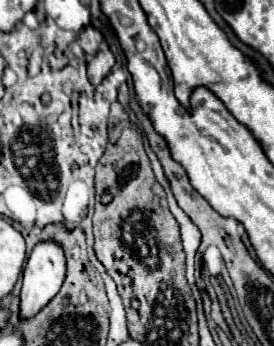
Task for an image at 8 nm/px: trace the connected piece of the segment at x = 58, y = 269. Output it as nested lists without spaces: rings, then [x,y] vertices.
[[[53,241],[39,243],[27,259],[21,287],[19,317],[35,317],[61,289],[65,279],[63,249]]]

